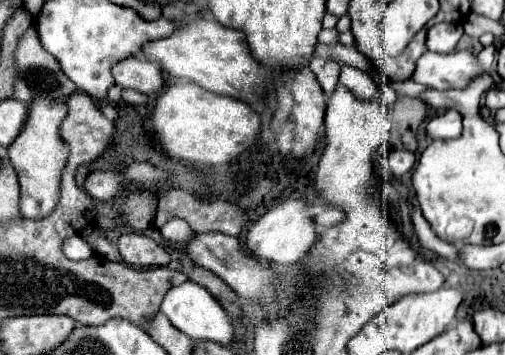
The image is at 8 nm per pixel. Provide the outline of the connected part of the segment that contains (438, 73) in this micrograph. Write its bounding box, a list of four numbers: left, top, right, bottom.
[411,50,477,90]

